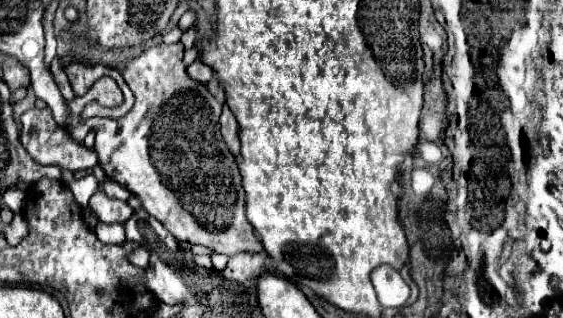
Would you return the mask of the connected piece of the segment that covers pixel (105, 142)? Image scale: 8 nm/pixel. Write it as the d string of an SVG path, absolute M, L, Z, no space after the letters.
M183 44L171 46L151 46L145 48L139 56L131 58L127 64L113 64L121 72L127 86L135 96L131 112L123 118L89 118L81 122L79 114L83 110L79 98L65 102L69 108L69 120L65 122L65 132L71 140L83 142L83 138L93 130L95 132L95 152L99 156L99 166L109 180L119 182L129 192L133 192L143 208L155 216L177 240L187 240L189 244L209 246L215 254L233 256L237 252L259 252L263 246L255 238L255 230L245 218L245 192L241 188L241 174L237 168L237 158L231 156L223 144L219 132L221 104L209 94L209 90L191 80L183 66Z

